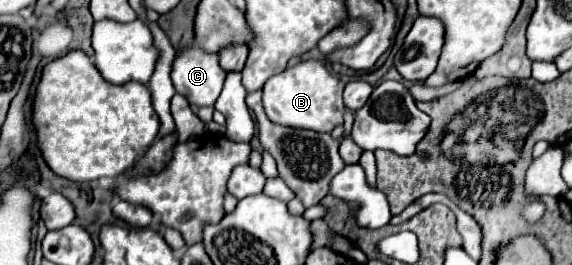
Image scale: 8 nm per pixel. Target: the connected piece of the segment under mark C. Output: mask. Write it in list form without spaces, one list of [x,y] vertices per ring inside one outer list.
[[[185,49],[175,57],[171,79],[177,89],[195,107],[213,107],[227,73],[221,69],[217,55],[201,49]]]

